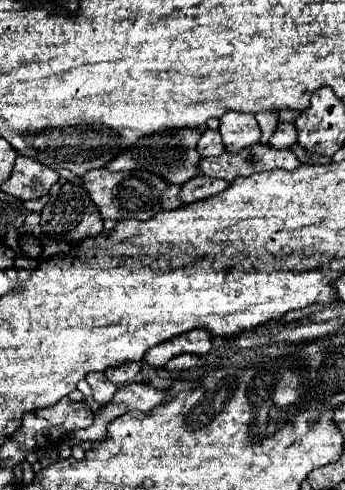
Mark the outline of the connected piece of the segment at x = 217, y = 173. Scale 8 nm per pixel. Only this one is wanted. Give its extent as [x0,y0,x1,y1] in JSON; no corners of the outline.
[200,143,300,181]

